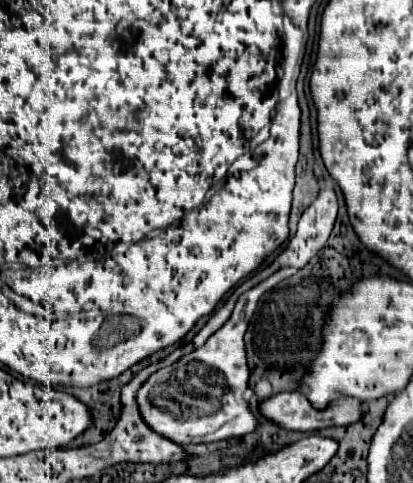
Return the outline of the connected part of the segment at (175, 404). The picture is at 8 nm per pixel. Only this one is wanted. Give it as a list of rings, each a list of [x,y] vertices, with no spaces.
[[[281,268],[267,280],[243,292],[229,322],[225,322],[225,326],[221,326],[201,348],[185,354],[175,364],[157,370],[141,384],[137,390],[137,406],[143,422],[151,430],[175,444],[201,444],[245,436],[257,428],[257,418],[249,410],[247,400],[241,396],[247,390],[249,380],[243,334],[259,296],[295,272],[295,268]]]

